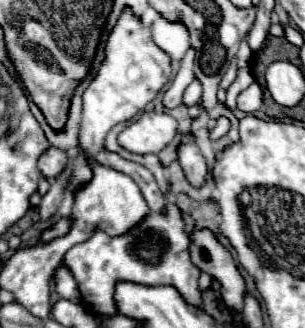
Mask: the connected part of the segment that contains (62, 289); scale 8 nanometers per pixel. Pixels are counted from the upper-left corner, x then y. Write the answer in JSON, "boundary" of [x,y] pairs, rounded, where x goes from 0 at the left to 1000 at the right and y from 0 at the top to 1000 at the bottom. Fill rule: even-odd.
{"boundary":[[[203,811],[203,817],[184,823],[177,854],[184,854],[184,890],[190,890],[203,909],[216,909],[216,915],[230,915],[230,921],[243,921],[243,927],[262,927],[262,921],[269,921],[262,884],[256,884],[256,872],[249,872],[249,854],[243,854],[243,841],[230,835],[230,823],[223,823],[216,811]]]}

